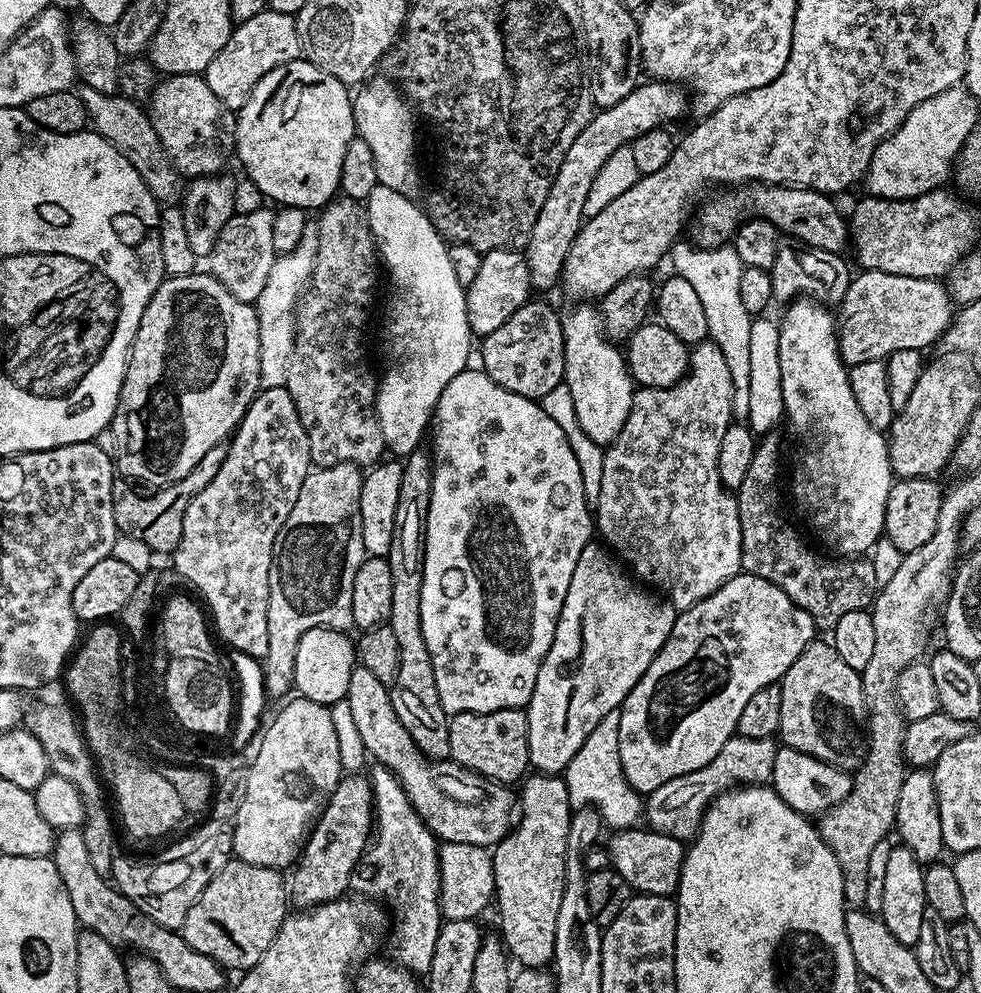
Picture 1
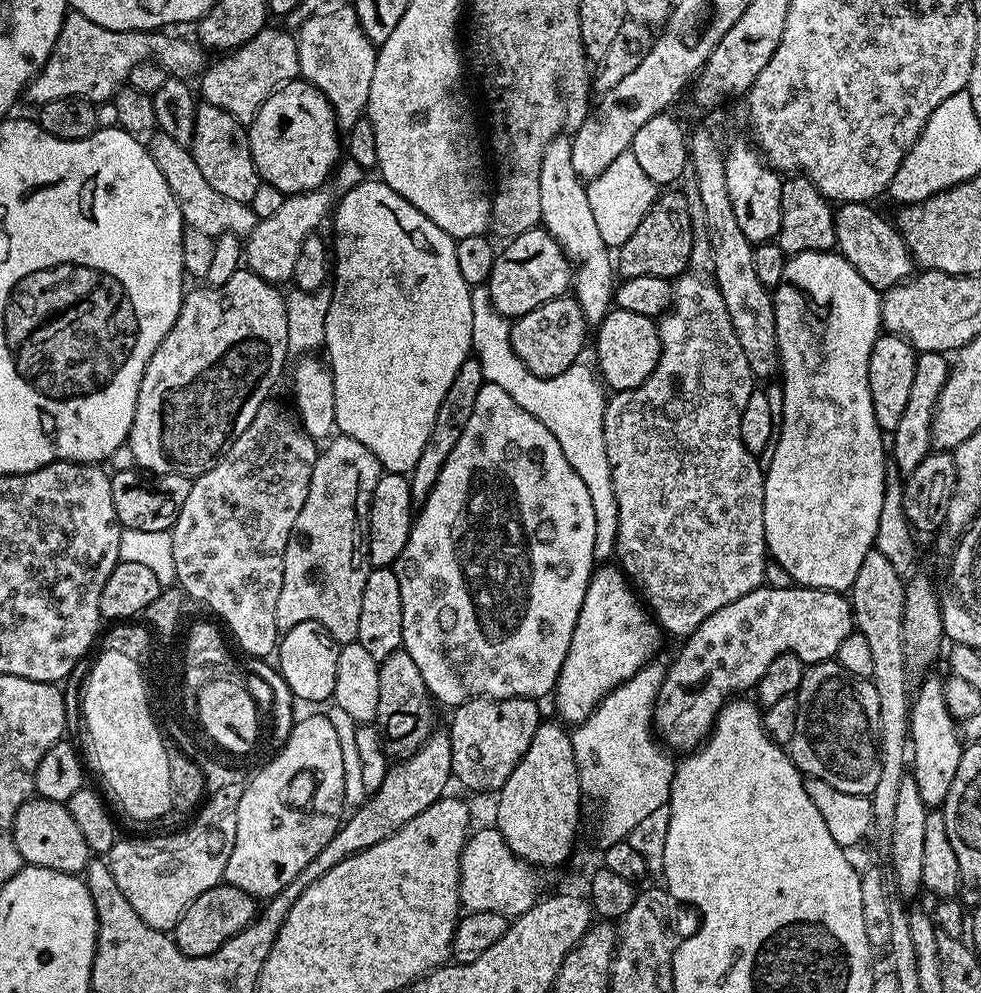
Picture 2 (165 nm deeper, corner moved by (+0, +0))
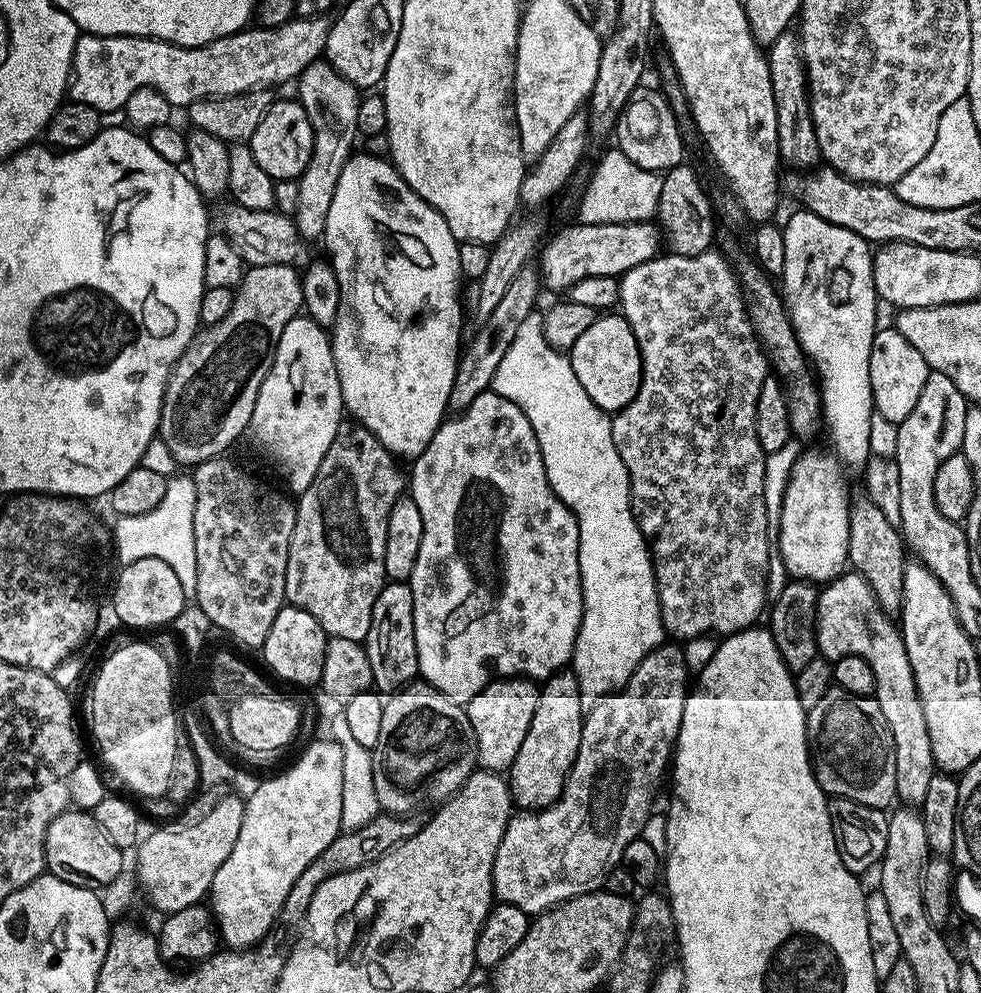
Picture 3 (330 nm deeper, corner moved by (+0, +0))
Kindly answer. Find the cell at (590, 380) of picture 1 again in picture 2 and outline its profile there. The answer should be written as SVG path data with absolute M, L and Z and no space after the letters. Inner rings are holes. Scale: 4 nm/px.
M561 134L552 139L542 154L538 182L538 190L542 194L540 218L542 227L555 238L569 264L574 266L574 295L578 306L582 306L585 320L589 325L599 326L614 304L614 256L606 242L602 242L602 233L594 223L588 190L585 181L577 176L574 162L570 162L571 153L571 139Z

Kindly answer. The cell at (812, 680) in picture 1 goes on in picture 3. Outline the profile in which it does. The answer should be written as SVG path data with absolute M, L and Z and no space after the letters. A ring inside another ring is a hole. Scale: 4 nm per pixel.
M829 686L808 713L808 742L814 749L812 770L820 789L829 797L853 800L881 810L893 807L894 738L875 696L859 696Z

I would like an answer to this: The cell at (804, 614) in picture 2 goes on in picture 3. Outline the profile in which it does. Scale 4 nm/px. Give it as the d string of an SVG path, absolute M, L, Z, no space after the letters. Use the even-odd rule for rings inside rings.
M845 571L819 589L816 598L816 646L824 658L857 656L870 662L870 670L874 670L876 701L894 738L896 800L904 806L924 804L930 778L938 775L938 769L934 752L930 750L930 734L926 731L926 718L922 715L904 637L897 621L878 606L878 598L874 598L874 590L870 590L866 578L857 572Z

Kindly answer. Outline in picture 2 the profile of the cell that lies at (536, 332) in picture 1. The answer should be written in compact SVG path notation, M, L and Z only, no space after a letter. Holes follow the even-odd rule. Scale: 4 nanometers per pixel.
M565 294L542 302L534 310L515 317L511 321L510 342L514 354L535 376L550 378L562 374L571 364L581 359L580 351L584 348L584 335L590 332L590 325L584 318L582 306L578 306L575 295Z

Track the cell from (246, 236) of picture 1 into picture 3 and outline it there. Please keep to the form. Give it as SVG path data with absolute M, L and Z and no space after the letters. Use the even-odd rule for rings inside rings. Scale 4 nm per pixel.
M324 58L306 66L306 70L298 77L299 84L298 99L310 118L310 126L314 130L314 146L308 168L298 177L300 193L294 219L300 237L315 242L324 235L326 214L330 214L330 202L334 202L334 190L338 187L338 178L342 178L342 168L354 154L355 148L352 147L355 144L357 147L358 144L356 127L361 93L356 85L342 78L342 74L338 74L338 70L334 70L334 66Z

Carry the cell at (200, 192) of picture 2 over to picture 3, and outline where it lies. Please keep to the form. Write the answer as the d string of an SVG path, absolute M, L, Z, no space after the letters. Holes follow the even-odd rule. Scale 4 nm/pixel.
M235 202L229 203L229 208L220 216L219 231L238 250L244 259L245 265L257 268L258 266L274 266L275 264L290 264L304 266L309 263L309 241L300 237L293 217L275 210L246 210Z

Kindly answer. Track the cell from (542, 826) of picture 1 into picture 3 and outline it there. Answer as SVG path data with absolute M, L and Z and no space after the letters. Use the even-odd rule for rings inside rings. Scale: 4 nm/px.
M570 670L555 672L539 685L538 706L534 706L534 718L530 718L530 730L522 738L518 758L514 758L506 779L512 790L512 802L520 810L548 808L560 799L564 783L568 780L582 742L585 705L580 703L580 691L576 676Z

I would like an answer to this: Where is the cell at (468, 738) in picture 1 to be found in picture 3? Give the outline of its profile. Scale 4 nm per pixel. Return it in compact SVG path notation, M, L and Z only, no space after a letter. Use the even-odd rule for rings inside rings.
M506 676L492 680L468 701L466 711L470 718L470 726L474 726L476 763L483 771L504 774L511 769L514 758L518 758L518 749L522 747L522 738L526 738L526 730L530 730L530 718L534 718L534 706L538 706L539 697L537 681L523 676Z

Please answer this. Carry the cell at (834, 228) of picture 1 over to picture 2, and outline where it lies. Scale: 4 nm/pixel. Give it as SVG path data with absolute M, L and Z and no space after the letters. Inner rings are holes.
M841 203L835 209L836 217L836 248L840 255L845 256L878 290L893 288L896 284L902 284L909 279L914 272L914 261L906 242L900 237L900 230L891 219L888 220L880 212L872 209L871 203L846 204Z

